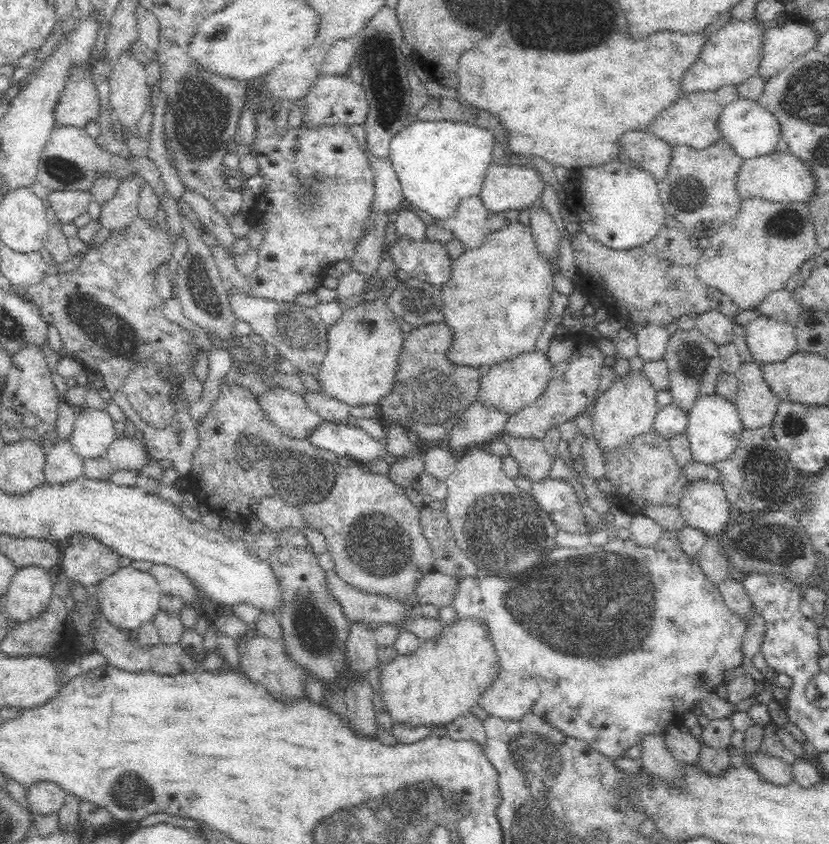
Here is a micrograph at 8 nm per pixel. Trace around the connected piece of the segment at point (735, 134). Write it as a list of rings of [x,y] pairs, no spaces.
[[[738,97],[724,107],[720,115],[721,136],[730,140],[734,148],[745,158],[754,158],[780,150],[782,123],[758,98]]]

